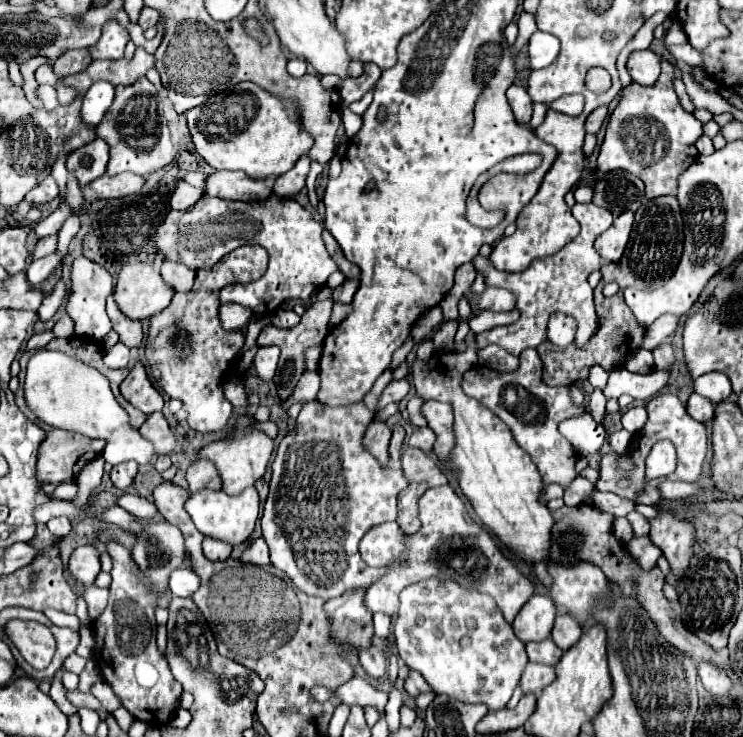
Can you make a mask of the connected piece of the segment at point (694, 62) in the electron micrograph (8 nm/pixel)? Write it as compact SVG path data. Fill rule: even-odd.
M689 43L673 45L668 47L668 50L676 59L682 59L689 65L700 67L704 74L709 77L709 74L703 67L701 52L693 48Z

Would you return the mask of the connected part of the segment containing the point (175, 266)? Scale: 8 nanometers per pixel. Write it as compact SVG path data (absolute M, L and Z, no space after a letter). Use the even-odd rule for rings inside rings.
M166 259L162 263L162 277L166 279L166 283L170 283L176 291L188 291L188 287L194 283L196 271L186 267L184 263L176 263Z

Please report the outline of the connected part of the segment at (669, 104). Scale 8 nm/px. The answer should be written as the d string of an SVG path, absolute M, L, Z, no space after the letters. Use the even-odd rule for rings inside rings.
M662 59L662 73L650 87L630 83L622 89L622 99L612 111L606 137L598 155L598 171L608 173L624 169L638 175L646 185L646 197L678 193L678 177L698 159L694 141L702 135L702 123L688 113L672 87L674 65Z

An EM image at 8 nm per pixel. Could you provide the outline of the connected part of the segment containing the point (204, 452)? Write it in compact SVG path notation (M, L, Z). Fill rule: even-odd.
M240 417L234 431L236 437L232 441L216 441L216 443L208 443L206 447L200 449L200 457L206 457L210 461L216 463L220 475L222 475L222 489L230 495L238 495L242 489L250 487L256 483L256 479L260 479L266 473L266 467L270 463L270 455L274 449L274 441L268 439L264 433L252 429L254 419L250 417Z

